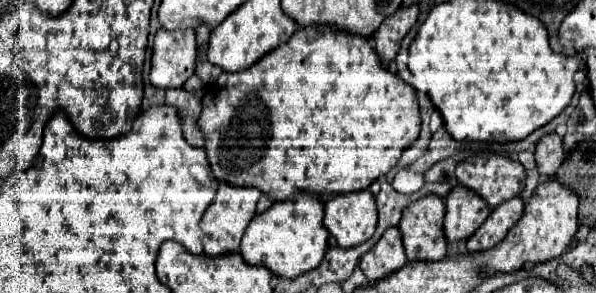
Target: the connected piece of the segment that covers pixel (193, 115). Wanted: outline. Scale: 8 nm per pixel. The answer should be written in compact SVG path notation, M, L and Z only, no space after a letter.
M169 88L165 104L179 108L181 118L183 118L183 132L187 136L185 140L189 140L193 146L203 146L203 134L197 124L201 112L203 112L201 98L185 88Z

